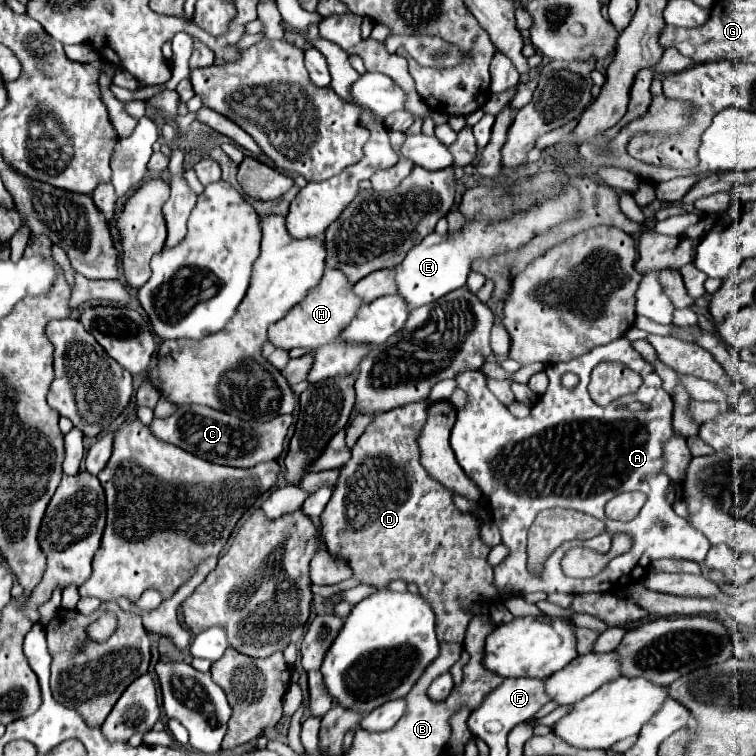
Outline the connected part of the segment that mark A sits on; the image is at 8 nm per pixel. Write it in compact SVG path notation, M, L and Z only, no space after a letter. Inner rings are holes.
M622 336L566 364L548 366L546 374L550 378L548 390L538 398L530 416L524 420L512 416L510 410L486 388L486 378L482 372L462 372L454 378L456 388L466 394L466 404L458 412L450 444L464 474L480 488L482 496L490 504L488 512L492 522L500 528L502 544L510 550L510 554L498 566L494 566L494 586L498 586L506 598L526 596L530 592L610 592L614 588L626 588L638 582L646 574L648 566L658 558L682 558L694 560L698 564L704 562L710 542L706 542L702 534L698 534L684 518L680 518L664 498L670 478L662 470L662 444L672 434L674 404L670 394L664 392L662 380L654 366L632 348L628 338ZM600 362L616 362L634 370L642 376L640 388L634 394L616 398L608 406L598 406L588 394L588 382L590 372ZM568 372L578 376L574 390L562 386L562 376ZM630 402L642 402L648 408L638 412L618 408L620 404ZM632 490L644 492L648 496L640 514L630 522L606 518L606 502L620 492ZM556 506L574 508L596 516L606 524L606 532L590 540L568 540L560 544L546 558L542 572L532 574L526 560L528 528L540 510ZM618 532L632 538L632 548L626 554L610 560L602 574L588 580L564 576L560 560L566 550L574 546L586 546L598 552L608 552L610 538Z

